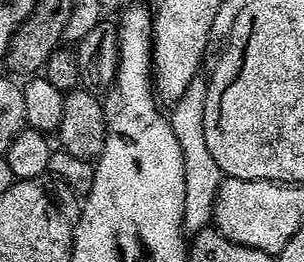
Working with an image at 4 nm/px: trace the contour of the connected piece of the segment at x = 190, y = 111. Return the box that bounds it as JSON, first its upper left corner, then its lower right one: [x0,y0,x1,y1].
[168,76,224,237]

